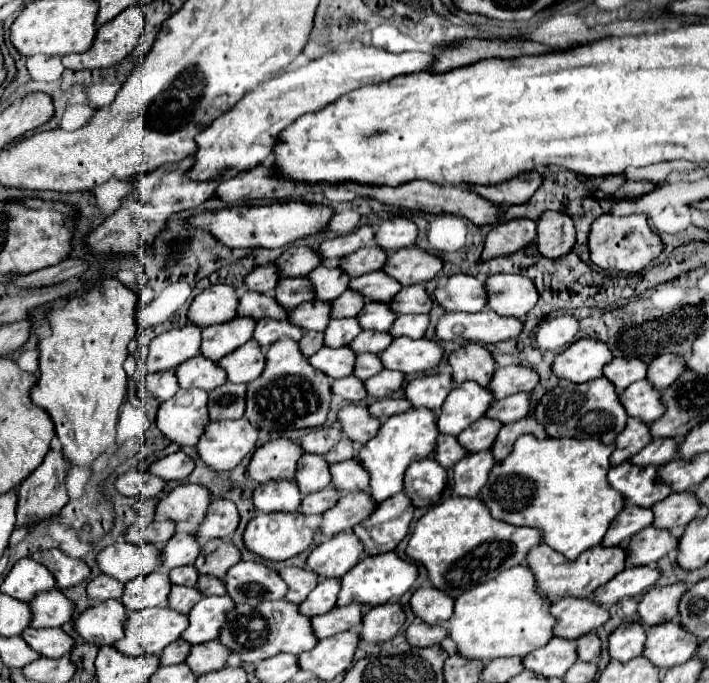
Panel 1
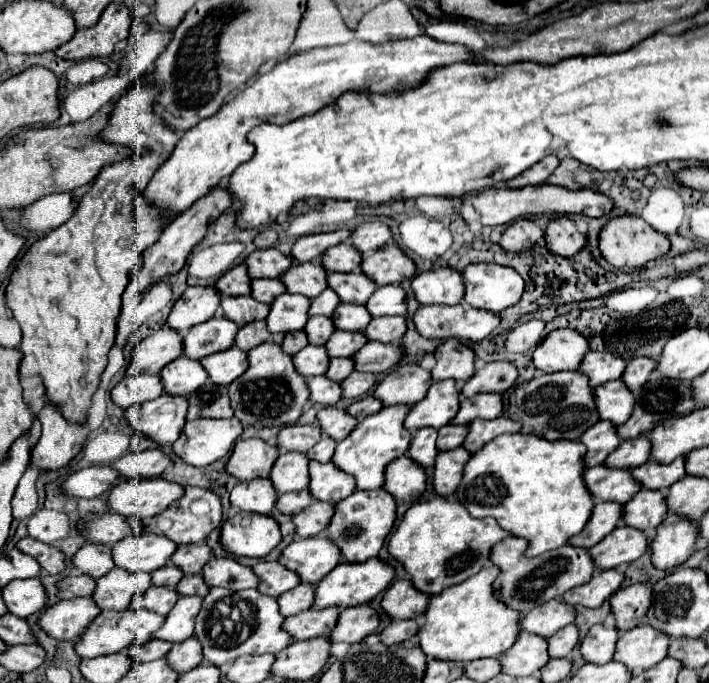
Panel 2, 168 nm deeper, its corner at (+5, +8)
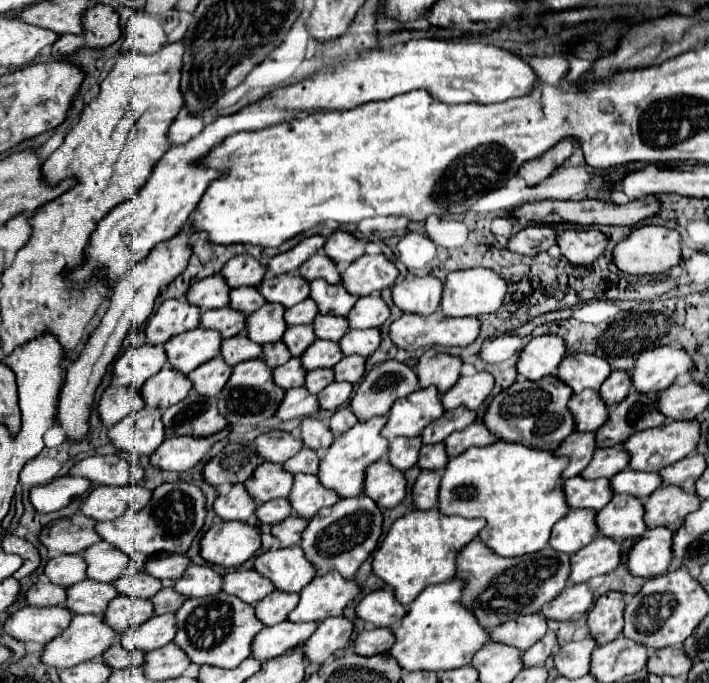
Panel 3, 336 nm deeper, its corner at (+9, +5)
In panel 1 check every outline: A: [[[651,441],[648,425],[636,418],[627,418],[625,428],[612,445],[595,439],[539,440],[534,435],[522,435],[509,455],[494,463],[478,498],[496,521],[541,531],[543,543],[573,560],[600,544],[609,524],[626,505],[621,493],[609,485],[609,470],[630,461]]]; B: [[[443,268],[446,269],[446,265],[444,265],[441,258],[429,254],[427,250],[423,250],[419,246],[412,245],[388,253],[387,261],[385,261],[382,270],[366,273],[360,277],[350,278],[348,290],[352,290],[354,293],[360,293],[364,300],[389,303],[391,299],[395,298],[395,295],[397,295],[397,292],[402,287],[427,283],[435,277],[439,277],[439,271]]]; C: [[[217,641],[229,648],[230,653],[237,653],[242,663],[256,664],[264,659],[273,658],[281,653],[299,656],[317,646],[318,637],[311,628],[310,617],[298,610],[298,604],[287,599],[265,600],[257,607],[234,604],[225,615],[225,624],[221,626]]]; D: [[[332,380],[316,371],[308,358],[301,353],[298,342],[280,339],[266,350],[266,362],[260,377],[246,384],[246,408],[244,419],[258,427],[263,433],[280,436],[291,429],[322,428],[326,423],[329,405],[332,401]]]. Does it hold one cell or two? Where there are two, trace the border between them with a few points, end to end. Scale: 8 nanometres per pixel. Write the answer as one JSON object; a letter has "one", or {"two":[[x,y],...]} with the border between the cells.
{"A":{"two":[[614,444],[608,458],[611,467]]},"B":{"two":[[381,270],[394,278],[402,286]]},"C":"one","D":"one"}

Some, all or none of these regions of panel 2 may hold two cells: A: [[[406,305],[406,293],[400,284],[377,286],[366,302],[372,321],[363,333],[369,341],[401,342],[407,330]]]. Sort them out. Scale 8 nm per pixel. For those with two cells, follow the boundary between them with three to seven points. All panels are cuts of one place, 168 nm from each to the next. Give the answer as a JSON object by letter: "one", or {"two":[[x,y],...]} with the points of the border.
{"A":{"two":[[404,316],[388,314],[372,318]]}}

